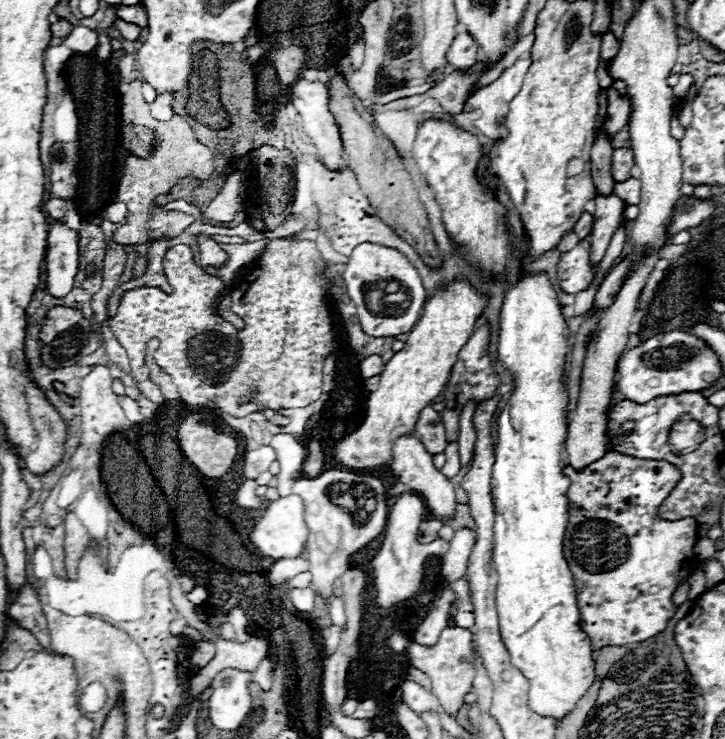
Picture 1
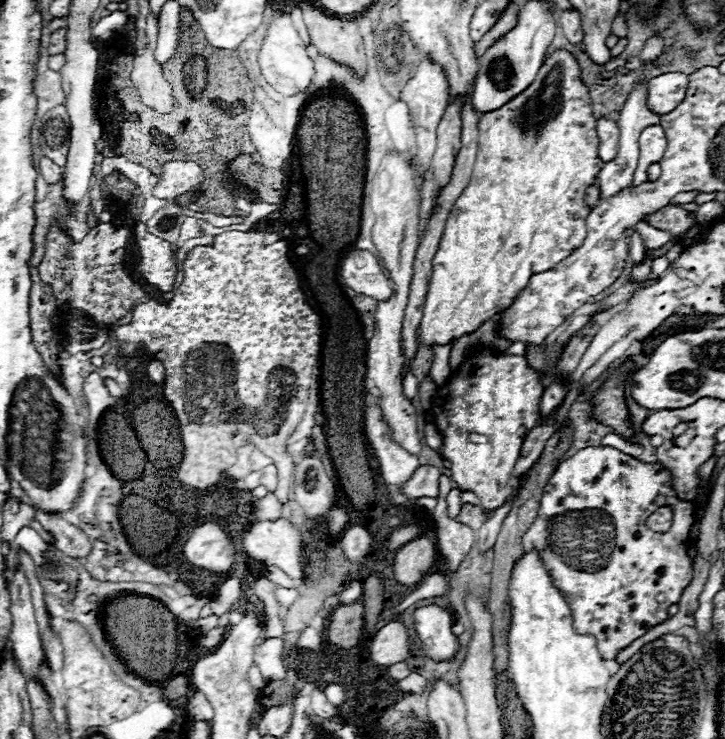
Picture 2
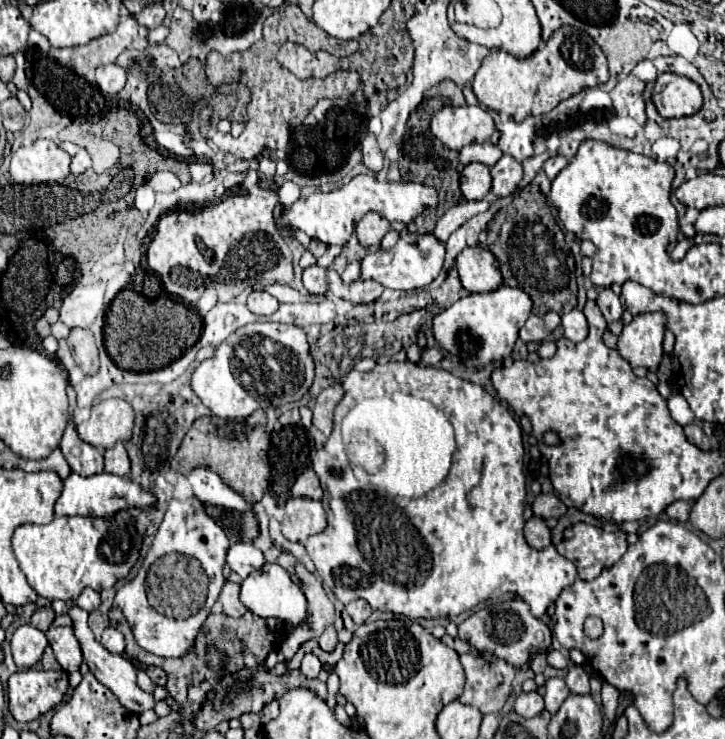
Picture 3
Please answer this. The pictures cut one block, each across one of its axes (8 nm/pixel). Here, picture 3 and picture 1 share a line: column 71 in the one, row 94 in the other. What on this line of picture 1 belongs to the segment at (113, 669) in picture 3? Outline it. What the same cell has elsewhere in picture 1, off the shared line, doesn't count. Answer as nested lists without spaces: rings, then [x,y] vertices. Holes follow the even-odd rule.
[[[614,88],[608,90],[608,118],[604,122],[604,132],[610,136],[610,140],[628,124],[630,116],[630,100],[620,98]]]

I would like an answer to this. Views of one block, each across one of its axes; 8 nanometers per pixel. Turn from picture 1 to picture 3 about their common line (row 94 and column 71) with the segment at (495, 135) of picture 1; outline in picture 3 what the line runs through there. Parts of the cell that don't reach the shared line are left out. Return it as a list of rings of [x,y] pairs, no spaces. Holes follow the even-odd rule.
[[[72,472],[68,478],[64,478],[64,490],[60,494],[60,498],[56,500],[54,512],[56,516],[72,516],[72,514],[84,514],[88,516],[90,512],[96,516],[112,516],[118,510],[134,510],[134,508],[150,508],[156,502],[156,498],[152,494],[148,494],[146,490],[140,490],[140,486],[136,486],[136,482],[128,480],[126,476],[116,476],[116,474],[94,474],[94,476],[80,476],[76,472]]]

